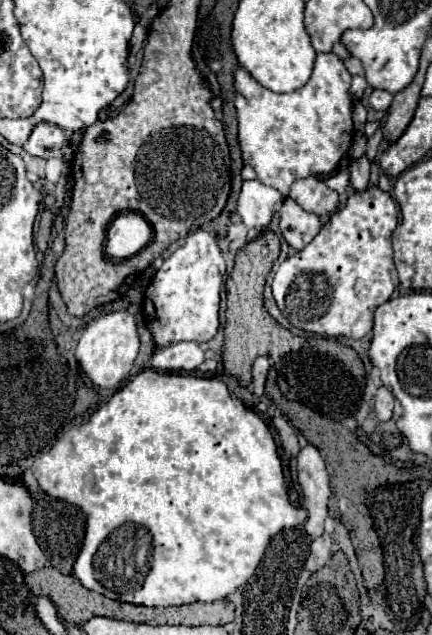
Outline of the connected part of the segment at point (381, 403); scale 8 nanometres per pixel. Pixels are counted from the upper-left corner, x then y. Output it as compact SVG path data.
M380 387L378 393L374 395L374 411L376 411L376 417L380 421L390 421L392 419L394 403L396 403L394 395L386 387Z

